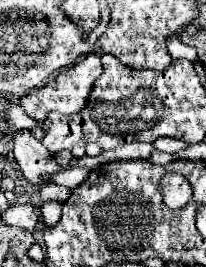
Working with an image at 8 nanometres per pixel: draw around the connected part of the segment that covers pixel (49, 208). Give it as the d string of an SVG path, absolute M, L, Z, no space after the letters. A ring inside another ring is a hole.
M47 201L43 204L41 213L48 226L54 226L60 220L62 203L57 201Z

